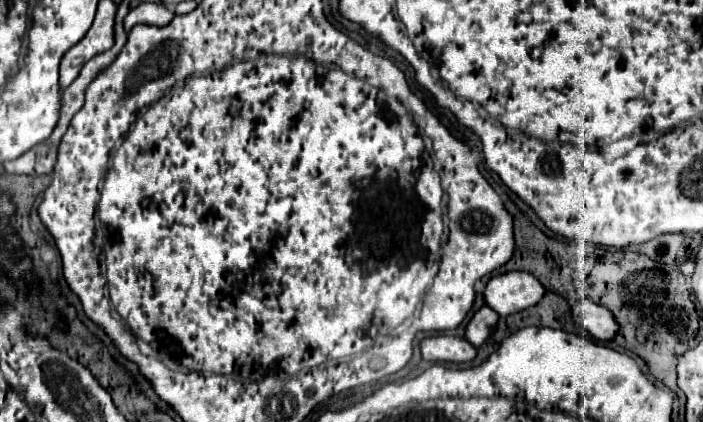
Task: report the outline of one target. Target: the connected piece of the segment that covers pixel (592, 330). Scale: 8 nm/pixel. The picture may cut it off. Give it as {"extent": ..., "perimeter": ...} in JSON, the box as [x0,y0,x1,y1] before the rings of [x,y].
{"extent":[572,299,618,341],"perimeter":[[[582,299],[572,307],[572,317],[590,336],[600,341],[612,341],[618,333],[618,323],[614,315],[602,305]]]}

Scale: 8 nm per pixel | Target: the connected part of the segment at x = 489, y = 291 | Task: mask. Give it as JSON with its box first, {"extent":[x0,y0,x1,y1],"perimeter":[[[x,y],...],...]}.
{"extent":[484,271,544,317],"perimeter":[[[512,271],[506,275],[492,277],[484,289],[484,297],[486,303],[500,317],[508,317],[532,305],[538,305],[544,297],[544,287],[534,275]]]}

